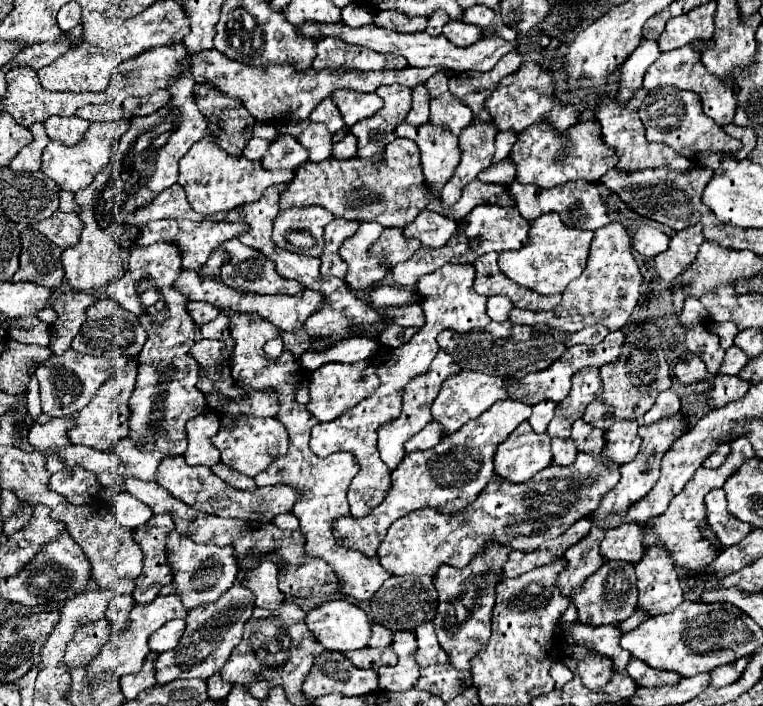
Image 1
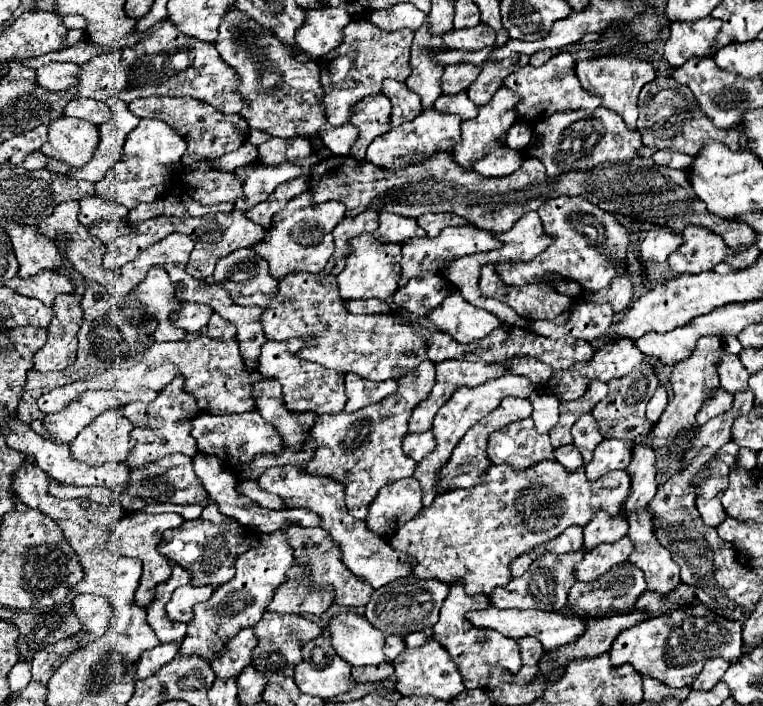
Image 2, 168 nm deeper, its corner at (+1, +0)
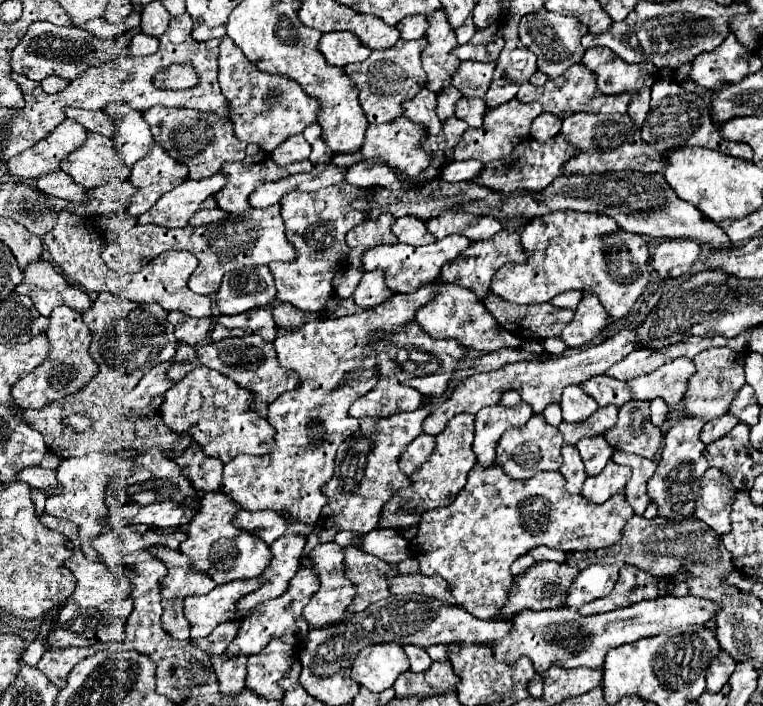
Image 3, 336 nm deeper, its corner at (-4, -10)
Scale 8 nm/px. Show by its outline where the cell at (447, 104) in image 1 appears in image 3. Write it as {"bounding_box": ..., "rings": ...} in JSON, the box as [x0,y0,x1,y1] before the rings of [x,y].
{"bounding_box":[456,98,486,128],"rings":[[[460,98],[460,100],[456,102],[456,116],[458,116],[460,120],[468,122],[468,126],[472,126],[472,128],[482,126],[484,112],[486,112],[486,104],[484,104],[484,100],[480,100],[480,98],[472,98],[472,100]]]}

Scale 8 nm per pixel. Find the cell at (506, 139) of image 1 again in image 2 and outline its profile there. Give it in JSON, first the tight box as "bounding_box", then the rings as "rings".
{"bounding_box":[507,122,531,150],"rings":[[[525,122],[513,124],[513,128],[507,132],[507,146],[509,148],[523,150],[523,148],[527,148],[529,142],[531,142],[531,126]]]}

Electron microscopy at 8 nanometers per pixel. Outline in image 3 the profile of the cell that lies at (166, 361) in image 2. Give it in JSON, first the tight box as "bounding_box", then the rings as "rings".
{"bounding_box":[166,334,298,418],"rings":[[[250,334],[250,336],[234,336],[234,338],[224,338],[220,342],[212,342],[212,344],[204,344],[198,346],[196,352],[196,360],[194,362],[172,362],[170,370],[166,372],[166,378],[170,382],[180,382],[190,370],[198,368],[198,366],[206,366],[206,368],[214,368],[220,374],[232,378],[240,388],[246,388],[254,394],[254,402],[252,402],[252,410],[256,414],[260,414],[262,418],[266,418],[268,414],[268,404],[274,402],[274,398],[278,394],[282,394],[284,390],[294,390],[298,386],[298,376],[282,366],[278,366],[276,362],[276,352],[274,346],[270,342],[266,342],[264,338]]]}

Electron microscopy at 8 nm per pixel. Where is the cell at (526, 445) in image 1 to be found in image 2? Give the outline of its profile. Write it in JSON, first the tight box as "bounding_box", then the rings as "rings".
{"bounding_box":[487,418,553,468],"rings":[[[531,418],[509,424],[489,436],[487,456],[493,464],[509,464],[513,468],[529,468],[541,460],[553,460],[553,444],[549,434],[535,430]]]}

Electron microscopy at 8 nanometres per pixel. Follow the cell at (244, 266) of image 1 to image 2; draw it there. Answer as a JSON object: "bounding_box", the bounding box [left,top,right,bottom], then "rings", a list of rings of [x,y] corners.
{"bounding_box":[213,248,277,308],"rings":[[[241,248],[231,256],[225,256],[225,260],[219,260],[213,278],[239,306],[263,308],[277,290],[277,284],[269,280],[265,260],[259,258],[253,248]]]}

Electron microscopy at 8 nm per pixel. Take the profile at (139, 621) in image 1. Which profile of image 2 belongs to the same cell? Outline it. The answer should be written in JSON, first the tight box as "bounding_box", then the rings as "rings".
{"bounding_box":[165,584,215,624],"rings":[[[193,584],[179,586],[173,592],[171,600],[167,602],[165,610],[169,612],[171,620],[181,620],[181,622],[189,624],[193,620],[193,606],[197,602],[209,600],[213,592],[215,592],[213,586],[193,586]]]}

